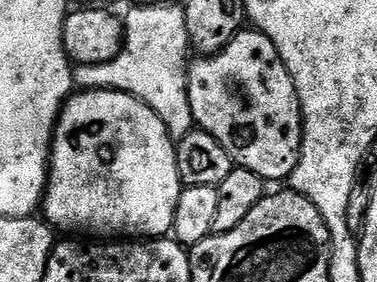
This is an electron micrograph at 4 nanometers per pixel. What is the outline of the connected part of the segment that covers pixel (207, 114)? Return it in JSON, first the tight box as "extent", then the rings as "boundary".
{"extent":[188,32,304,183],"boundary":[[[248,32],[237,33],[221,53],[197,56],[189,64],[188,98],[191,101],[196,125],[214,135],[214,139],[218,139],[218,143],[222,143],[222,147],[228,149],[233,162],[239,168],[254,171],[254,175],[258,175],[266,183],[272,181],[284,183],[294,171],[294,167],[298,167],[304,138],[304,120],[300,114],[298,91],[274,43],[270,43],[270,39],[266,39],[262,32]]]}

